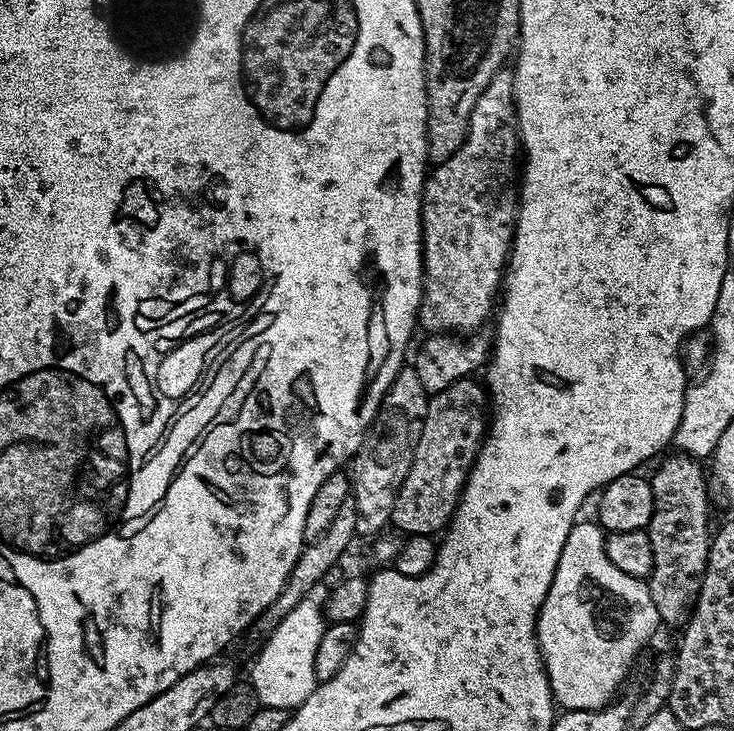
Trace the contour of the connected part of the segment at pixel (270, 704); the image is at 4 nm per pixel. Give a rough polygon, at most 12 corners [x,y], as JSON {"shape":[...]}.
{"shape":[[305,598],[252,664],[263,707],[295,710],[318,683],[323,607]]}

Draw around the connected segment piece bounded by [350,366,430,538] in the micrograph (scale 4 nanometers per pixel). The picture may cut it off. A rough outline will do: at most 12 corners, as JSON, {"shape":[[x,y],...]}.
{"shape":[[405,366],[350,461],[357,537],[389,527],[430,393]]}

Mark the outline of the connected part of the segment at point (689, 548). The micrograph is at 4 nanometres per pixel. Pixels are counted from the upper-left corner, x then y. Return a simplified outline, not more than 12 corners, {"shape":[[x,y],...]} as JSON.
{"shape":[[695,456],[650,476],[646,583],[680,626],[700,592],[714,532],[710,480]]}

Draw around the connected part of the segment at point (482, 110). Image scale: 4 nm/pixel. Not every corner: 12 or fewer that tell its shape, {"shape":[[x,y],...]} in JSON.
{"shape":[[513,73],[420,199],[425,333],[493,315],[518,207]]}

